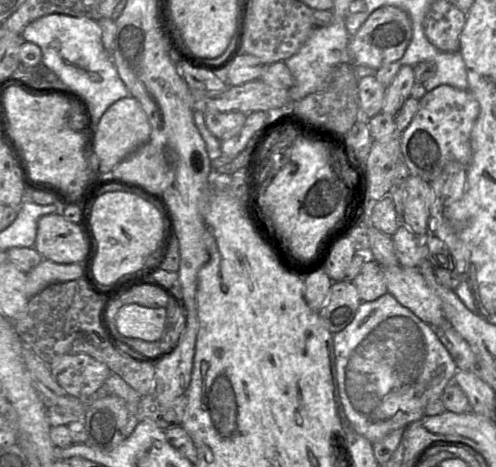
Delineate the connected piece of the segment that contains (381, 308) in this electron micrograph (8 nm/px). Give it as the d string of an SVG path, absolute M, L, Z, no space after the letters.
M389 292L374 301L361 301L352 322L333 335L333 345L344 413L353 429L372 444L424 417L428 403L441 397L458 371L434 328L402 306Z

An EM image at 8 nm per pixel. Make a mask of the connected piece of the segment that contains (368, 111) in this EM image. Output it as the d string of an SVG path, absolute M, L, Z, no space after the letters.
M375 75L359 79L359 110L357 121L368 123L369 119L382 112L386 92Z

